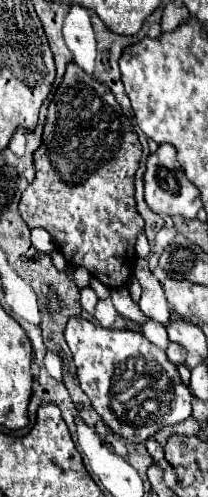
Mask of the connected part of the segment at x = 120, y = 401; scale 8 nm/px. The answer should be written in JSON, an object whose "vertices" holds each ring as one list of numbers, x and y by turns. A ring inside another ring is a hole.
{"vertices":[[74,317,66,325,66,343,74,355,80,387,104,423,120,437,144,443,162,427,176,425,192,415,192,395,180,381,176,365,142,333,104,329]]}

